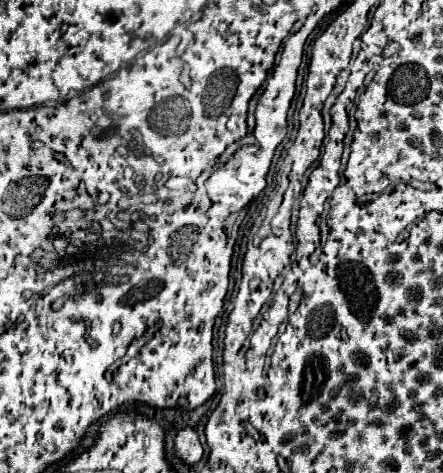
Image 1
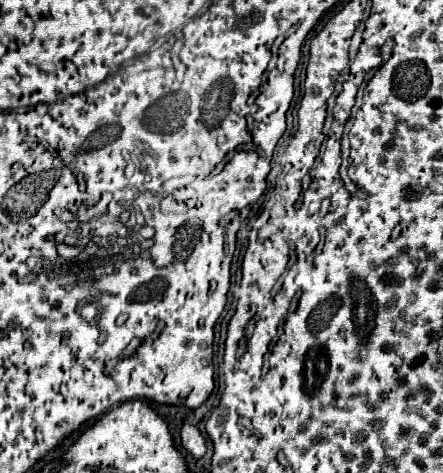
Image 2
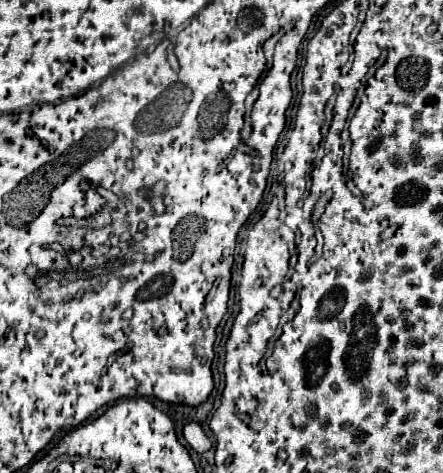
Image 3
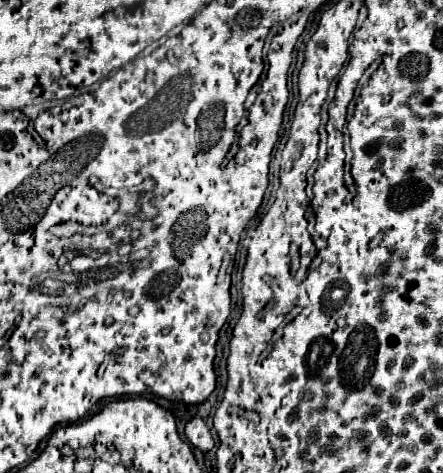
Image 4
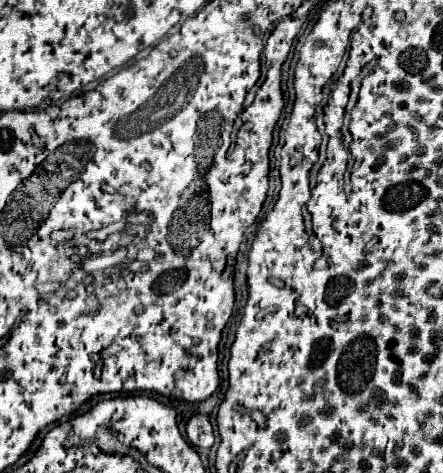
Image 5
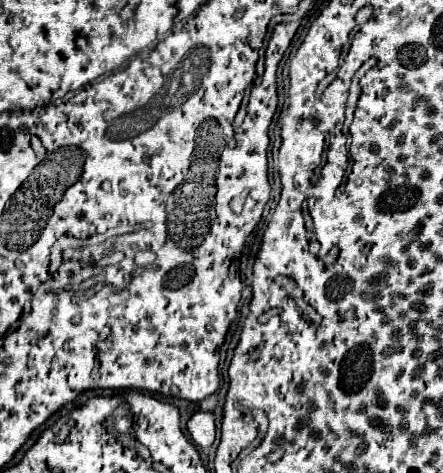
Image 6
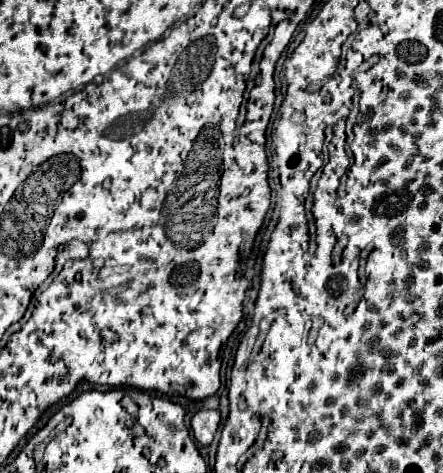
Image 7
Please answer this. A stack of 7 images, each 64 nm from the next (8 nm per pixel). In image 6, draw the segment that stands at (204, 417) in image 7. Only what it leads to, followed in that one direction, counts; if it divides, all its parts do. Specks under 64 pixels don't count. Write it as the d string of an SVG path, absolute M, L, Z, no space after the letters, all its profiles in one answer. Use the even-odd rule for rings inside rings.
M196 412L188 420L188 434L196 446L200 446L200 448L212 446L214 436L216 436L214 414L212 412Z

